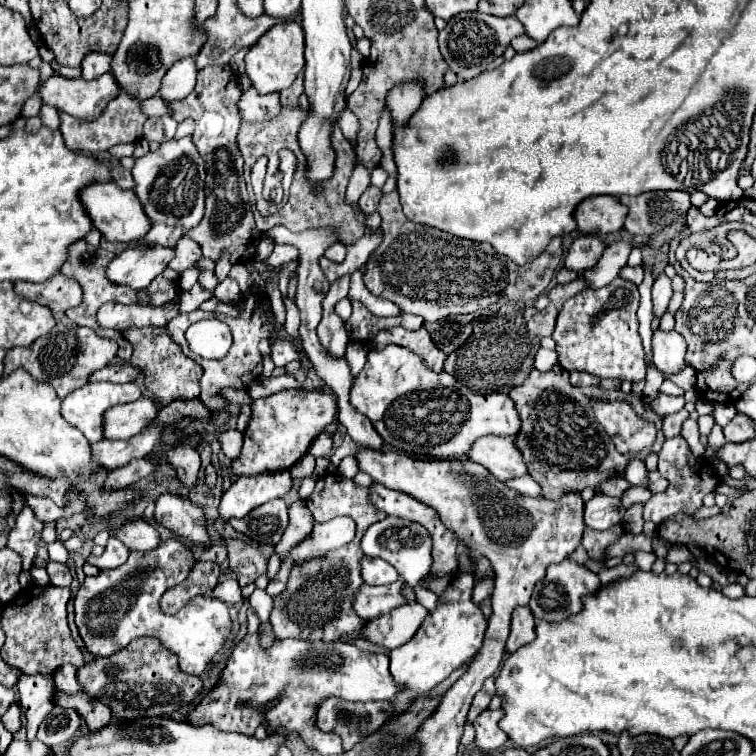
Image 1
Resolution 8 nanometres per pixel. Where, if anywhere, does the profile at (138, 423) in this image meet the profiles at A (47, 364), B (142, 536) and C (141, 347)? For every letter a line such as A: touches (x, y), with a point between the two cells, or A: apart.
A: apart
B: apart
C: touches (154, 399)

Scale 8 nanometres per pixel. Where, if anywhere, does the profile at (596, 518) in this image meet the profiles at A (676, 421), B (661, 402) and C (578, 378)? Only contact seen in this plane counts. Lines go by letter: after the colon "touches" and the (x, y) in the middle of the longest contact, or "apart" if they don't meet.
A: apart
B: apart
C: apart

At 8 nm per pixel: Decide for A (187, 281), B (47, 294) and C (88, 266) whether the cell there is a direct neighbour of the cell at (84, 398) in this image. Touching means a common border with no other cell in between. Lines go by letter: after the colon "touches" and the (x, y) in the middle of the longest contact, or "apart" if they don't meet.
A: apart
B: apart
C: apart

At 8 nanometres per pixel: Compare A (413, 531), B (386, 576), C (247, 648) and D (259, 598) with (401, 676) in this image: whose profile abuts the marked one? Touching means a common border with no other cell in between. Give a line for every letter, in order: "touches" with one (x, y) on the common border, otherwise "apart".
A: touches (436, 607)
B: apart
C: touches (395, 679)
D: apart

